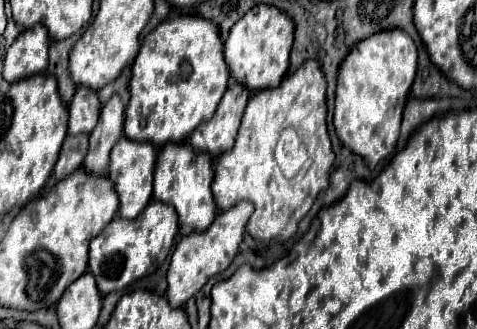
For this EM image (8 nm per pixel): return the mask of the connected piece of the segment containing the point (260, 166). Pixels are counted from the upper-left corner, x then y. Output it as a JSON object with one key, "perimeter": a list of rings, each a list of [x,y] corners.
{"perimeter":[[[310,59],[302,67],[298,67],[294,73],[284,77],[280,87],[262,89],[250,97],[234,147],[218,159],[212,193],[218,203],[218,209],[228,209],[230,205],[240,203],[240,201],[250,201],[254,205],[254,213],[246,225],[248,233],[254,239],[286,241],[296,233],[298,223],[312,209],[318,195],[328,189],[330,185],[328,173],[330,173],[332,163],[334,163],[334,151],[332,151],[332,143],[330,143],[328,127],[326,127],[326,79],[324,79],[320,63]]]}

